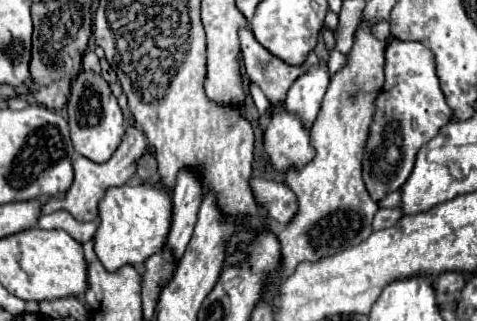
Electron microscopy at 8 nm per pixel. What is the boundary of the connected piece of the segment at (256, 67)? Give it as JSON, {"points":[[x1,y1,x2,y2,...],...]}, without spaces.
{"points":[[250,27,240,31,240,41,242,41,242,57,244,57,244,67,246,67,248,79,264,91,264,95,268,97,268,101,274,107,284,101,284,97,286,97,292,81,296,81,296,77,308,73,308,69,312,69,320,63,316,53,310,53,306,63,300,67,284,65,284,61,272,57,252,37]]}

